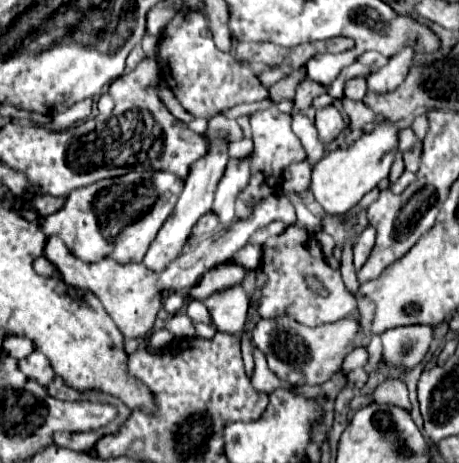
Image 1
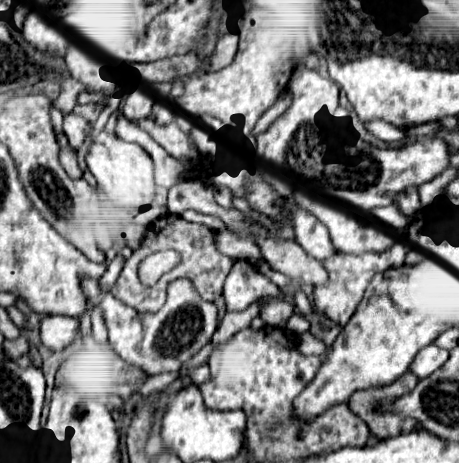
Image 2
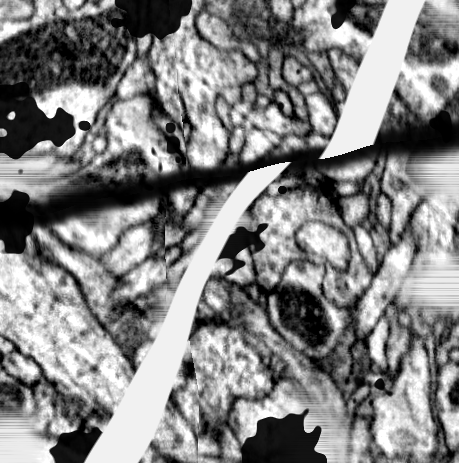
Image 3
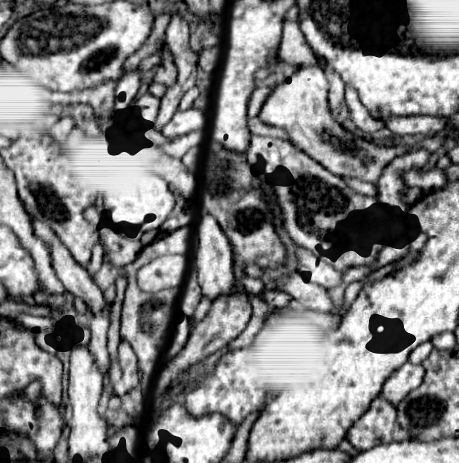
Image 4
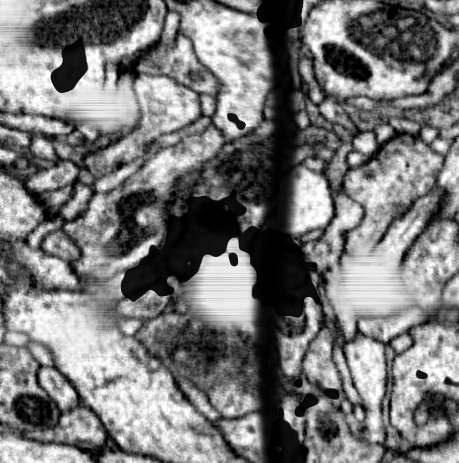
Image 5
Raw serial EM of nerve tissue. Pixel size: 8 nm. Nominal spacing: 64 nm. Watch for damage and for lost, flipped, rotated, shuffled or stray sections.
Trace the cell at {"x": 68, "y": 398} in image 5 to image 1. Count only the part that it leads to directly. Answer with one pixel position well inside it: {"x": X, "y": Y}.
{"x": 38, "y": 366}

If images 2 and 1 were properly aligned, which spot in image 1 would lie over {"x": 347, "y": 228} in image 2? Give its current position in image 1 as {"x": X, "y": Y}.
{"x": 124, "y": 245}

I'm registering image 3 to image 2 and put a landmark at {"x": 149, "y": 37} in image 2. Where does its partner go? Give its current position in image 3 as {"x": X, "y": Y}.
{"x": 274, "y": 2}

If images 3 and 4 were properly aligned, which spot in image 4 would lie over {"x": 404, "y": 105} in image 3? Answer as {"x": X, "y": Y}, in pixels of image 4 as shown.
{"x": 85, "y": 83}

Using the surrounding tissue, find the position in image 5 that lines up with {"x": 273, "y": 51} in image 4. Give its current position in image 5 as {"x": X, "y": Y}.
{"x": 184, "y": 52}

